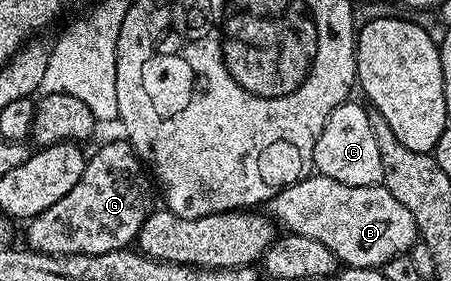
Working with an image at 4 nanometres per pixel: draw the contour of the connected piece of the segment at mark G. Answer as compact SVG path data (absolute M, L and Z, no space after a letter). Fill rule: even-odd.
M126 139L118 140L105 142L95 154L87 157L87 166L81 179L77 179L77 187L73 187L65 199L53 203L53 207L45 207L45 211L26 222L26 248L45 255L101 255L126 249L138 238L145 219L153 212L153 181L144 162L132 151L129 142Z

